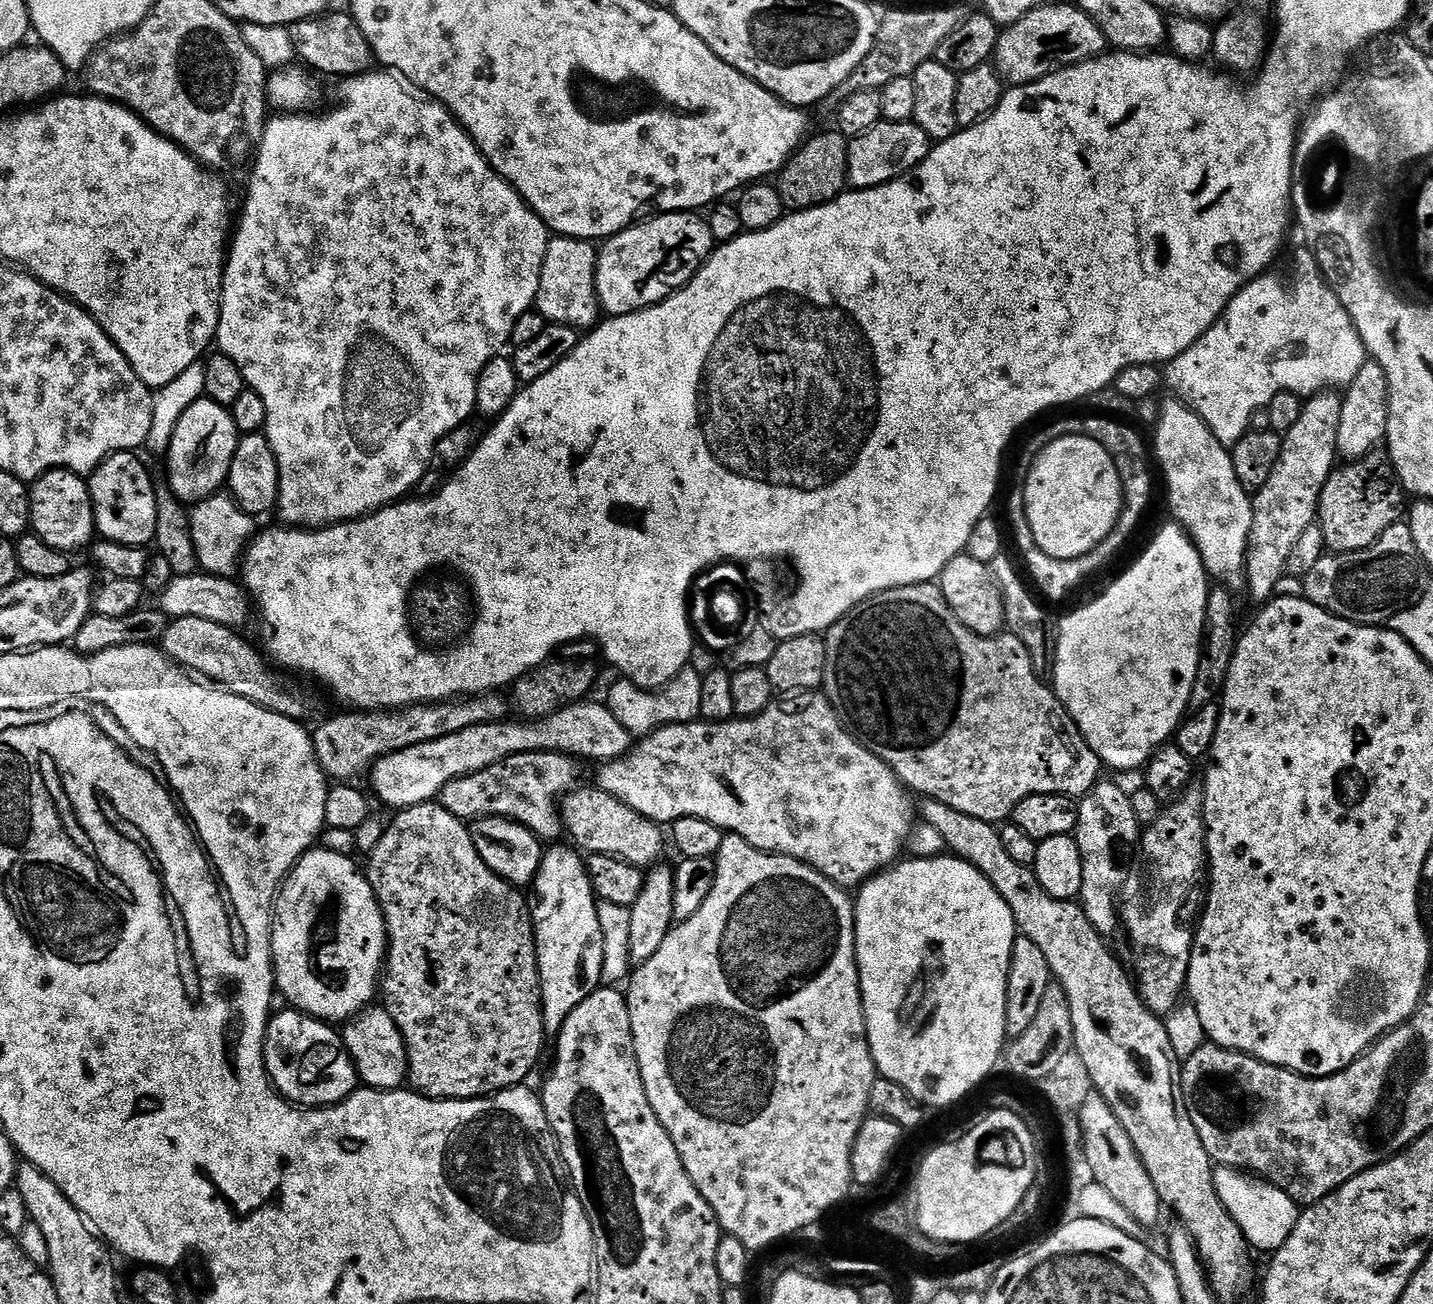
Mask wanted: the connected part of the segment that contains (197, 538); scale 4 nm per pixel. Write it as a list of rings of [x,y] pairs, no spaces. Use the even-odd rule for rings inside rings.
[[[217,494],[191,509],[191,528],[199,567],[211,576],[231,577],[257,535],[257,521],[236,505],[228,494]],[[237,563],[237,564],[236,564]]]

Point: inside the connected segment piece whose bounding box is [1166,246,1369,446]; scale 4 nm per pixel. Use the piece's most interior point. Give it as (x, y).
(1298, 337)

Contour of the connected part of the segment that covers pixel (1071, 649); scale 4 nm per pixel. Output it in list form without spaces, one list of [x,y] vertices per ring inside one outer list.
[[[1169,522],[1156,536],[1156,541],[1101,594],[1097,600],[1076,608],[1060,624],[1060,633],[1054,636],[1054,673],[1056,684],[1054,691],[1056,697],[1064,703],[1064,708],[1074,718],[1080,727],[1080,733],[1086,742],[1098,754],[1101,765],[1112,767],[1116,772],[1134,772],[1143,769],[1152,759],[1152,753],[1157,748],[1164,747],[1177,735],[1178,729],[1185,719],[1184,711],[1192,700],[1192,691],[1198,688],[1198,677],[1202,672],[1202,655],[1200,656],[1200,643],[1204,640],[1204,624],[1208,620],[1208,594],[1210,591],[1210,577],[1204,569],[1203,559],[1193,544],[1191,538],[1176,522]]]

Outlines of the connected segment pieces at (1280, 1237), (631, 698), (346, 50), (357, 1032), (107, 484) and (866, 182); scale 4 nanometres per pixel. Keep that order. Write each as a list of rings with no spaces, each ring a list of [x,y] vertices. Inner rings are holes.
[[[1217,1167],[1212,1173],[1214,1190],[1222,1206],[1242,1230],[1253,1249],[1261,1248],[1265,1254],[1277,1252],[1290,1238],[1296,1220],[1301,1214],[1295,1200],[1291,1200],[1278,1186],[1257,1178],[1238,1168]]]
[[[689,666],[683,672],[679,672],[666,687],[659,690],[639,688],[633,680],[617,679],[617,684],[608,692],[606,703],[608,708],[626,726],[626,730],[634,738],[651,736],[660,728],[671,724],[691,724],[700,715],[702,706],[702,682],[703,675]]]
[[[332,10],[323,18],[300,20],[291,25],[291,30],[297,57],[313,73],[325,72],[328,76],[340,76],[339,78],[362,76],[365,72],[373,71],[377,63],[374,50],[362,32],[362,26],[358,26],[358,22],[347,11]]]
[[[372,1006],[343,1025],[344,1045],[356,1067],[361,1085],[381,1090],[396,1090],[408,1078],[406,1042],[390,1014],[383,1006]]]
[[[116,452],[98,465],[88,480],[97,533],[110,543],[144,548],[156,538],[158,526],[157,481],[136,452]]]
[[[883,119],[870,130],[866,130],[866,134],[851,137],[848,146],[848,183],[856,190],[889,184],[892,180],[907,176],[909,172],[916,169],[931,154],[933,147],[934,141],[926,134],[926,130],[922,130],[922,126],[918,126],[912,120],[890,122]]]

